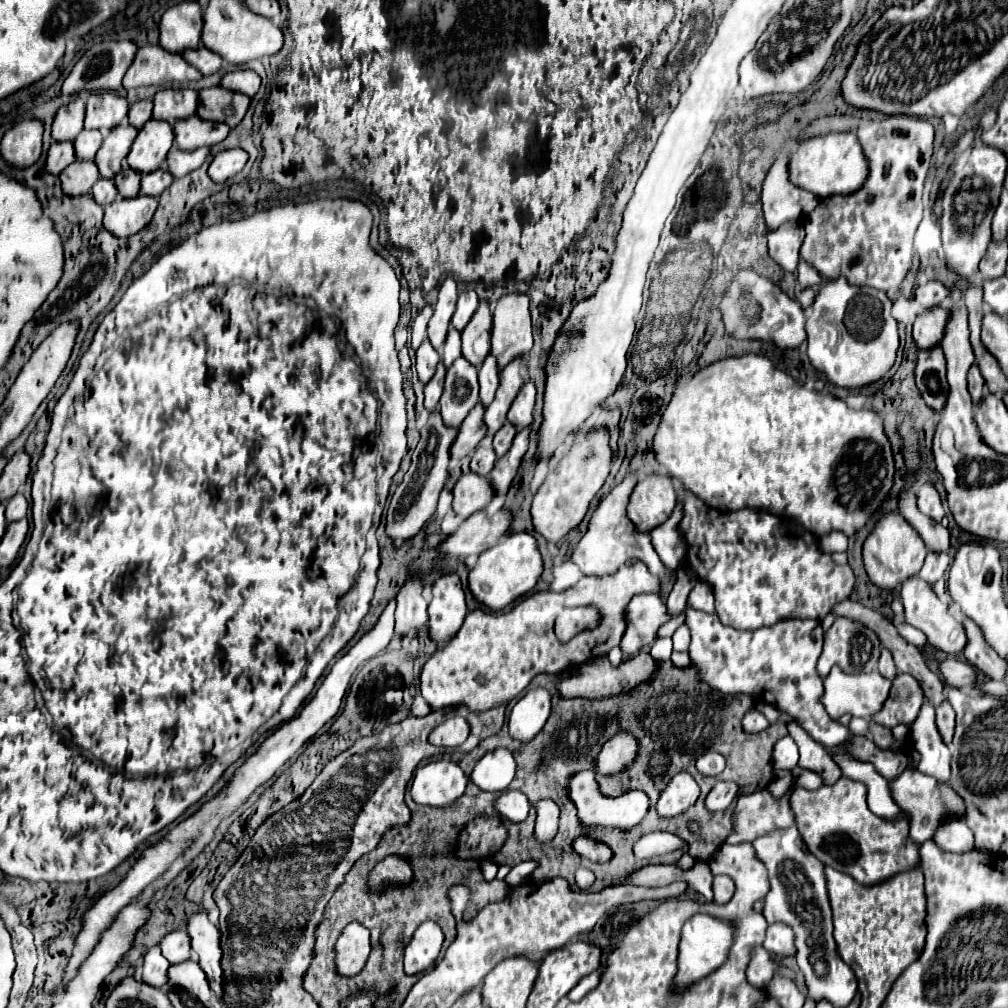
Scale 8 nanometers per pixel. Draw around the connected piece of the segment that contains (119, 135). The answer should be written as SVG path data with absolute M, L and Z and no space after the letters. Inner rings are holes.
M122 123L110 131L110 135L104 139L104 143L98 149L96 159L94 159L102 177L114 179L114 175L120 171L122 159L130 151L130 145L134 143L136 135L138 135L138 129L128 123Z

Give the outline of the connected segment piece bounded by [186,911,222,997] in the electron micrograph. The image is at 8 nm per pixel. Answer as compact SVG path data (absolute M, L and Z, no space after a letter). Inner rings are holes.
M204 911L188 917L188 935L192 939L192 951L198 955L198 963L204 969L212 991L222 997L222 969L220 969L220 931L208 921Z

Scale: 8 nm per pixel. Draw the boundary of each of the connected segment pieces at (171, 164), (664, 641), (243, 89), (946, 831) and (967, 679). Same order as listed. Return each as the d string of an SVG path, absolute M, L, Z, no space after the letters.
M200 147L196 151L182 151L182 149L172 149L168 153L168 169L174 177L184 177L192 171L196 171L208 157L210 147Z
M669 637L656 639L656 643L654 643L652 649L650 649L650 655L652 655L654 659L658 659L658 661L668 661L672 652L673 645Z
M234 71L234 73L226 73L222 77L220 83L224 89L236 91L236 93L244 93L248 97L254 97L260 89L260 77L254 71Z
M960 817L944 819L938 825L932 841L936 841L940 849L948 849L948 853L968 853L974 849L974 835Z
M936 659L936 669L948 687L966 687L974 683L974 667L958 659Z

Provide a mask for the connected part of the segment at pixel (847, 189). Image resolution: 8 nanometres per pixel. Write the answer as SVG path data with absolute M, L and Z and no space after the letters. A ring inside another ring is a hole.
M828 133L800 143L798 151L790 157L790 181L818 197L832 197L836 193L856 193L868 179L868 161L854 133Z

